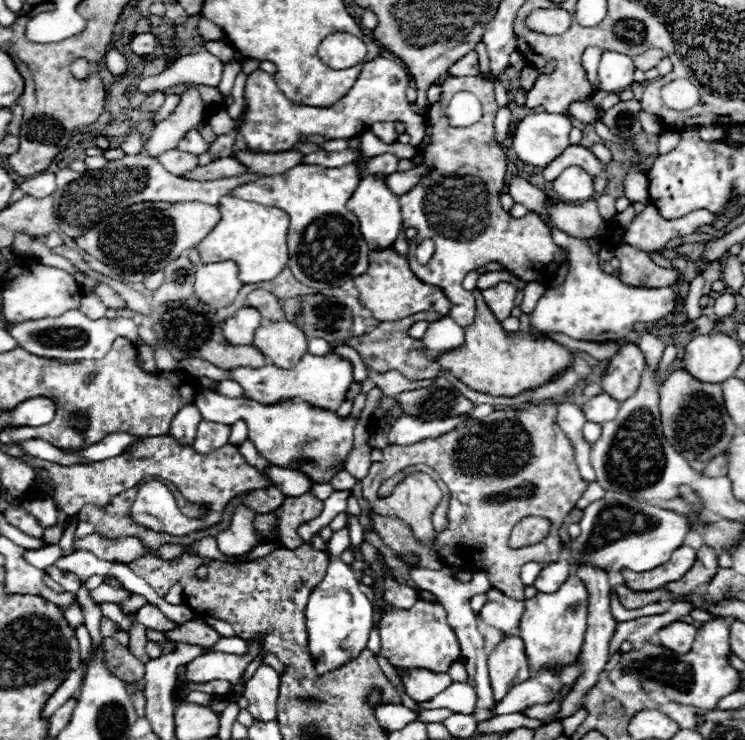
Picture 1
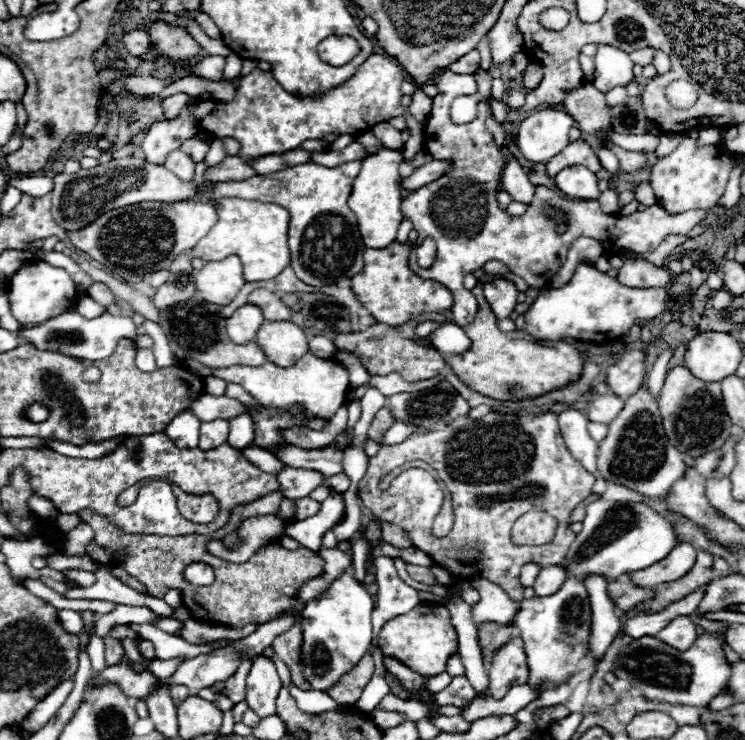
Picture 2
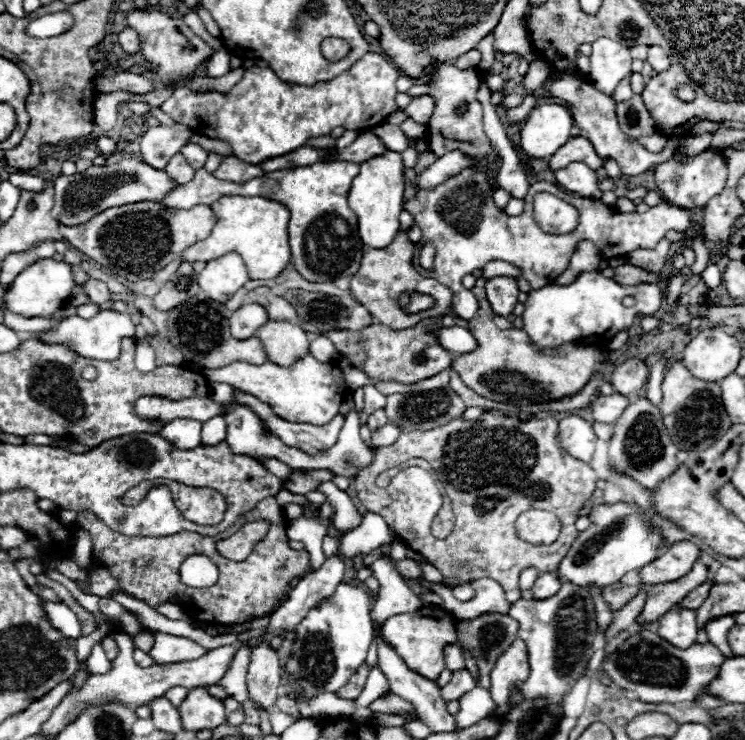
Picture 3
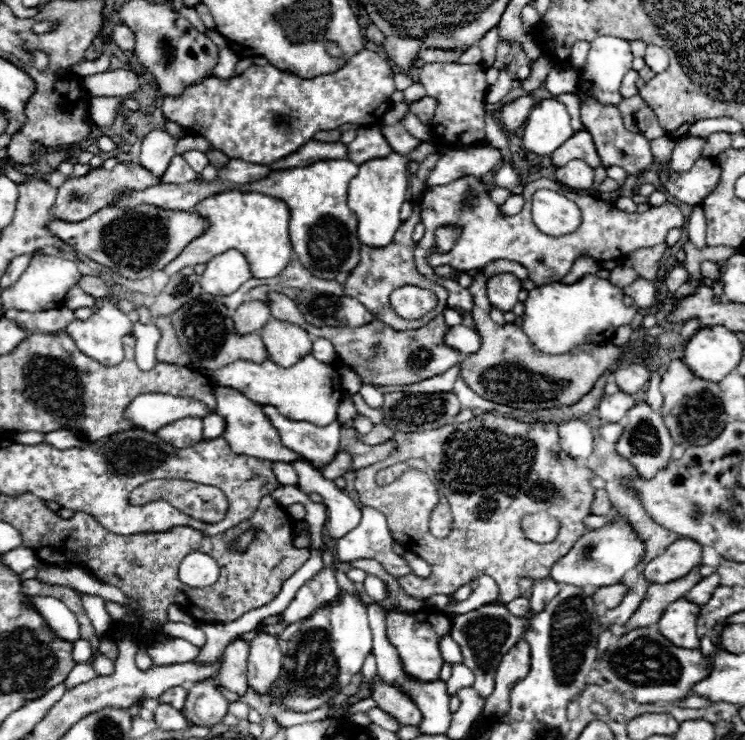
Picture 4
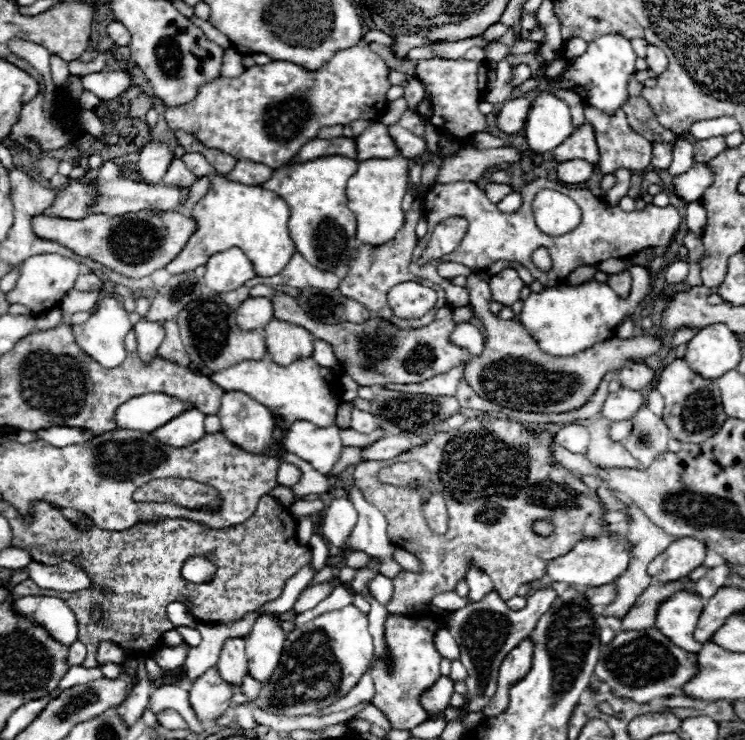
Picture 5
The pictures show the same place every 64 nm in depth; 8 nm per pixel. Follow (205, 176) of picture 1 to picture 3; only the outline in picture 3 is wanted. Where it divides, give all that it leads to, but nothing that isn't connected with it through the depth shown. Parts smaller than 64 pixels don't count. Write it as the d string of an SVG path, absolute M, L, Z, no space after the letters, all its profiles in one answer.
M226 156L222 164L212 172L212 176L216 176L218 180L244 182L256 176L264 176L264 172L256 164L244 164L244 160L236 160L236 156Z

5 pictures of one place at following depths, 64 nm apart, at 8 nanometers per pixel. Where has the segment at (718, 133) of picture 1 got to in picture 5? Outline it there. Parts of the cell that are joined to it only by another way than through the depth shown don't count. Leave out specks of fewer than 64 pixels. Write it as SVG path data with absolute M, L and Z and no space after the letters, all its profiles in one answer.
M686 140L676 142L668 172L672 176L678 176L682 172L688 172L688 168L692 168L692 164L694 164L694 144L692 142L686 142Z

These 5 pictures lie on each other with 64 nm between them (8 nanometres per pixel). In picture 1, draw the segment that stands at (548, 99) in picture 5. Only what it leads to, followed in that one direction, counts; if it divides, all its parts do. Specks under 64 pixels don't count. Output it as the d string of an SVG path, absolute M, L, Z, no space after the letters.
M550 112L530 114L518 122L514 136L512 136L512 148L522 162L526 162L530 166L546 168L554 158L558 158L570 146L570 142L568 142L570 130L572 130L572 124L570 124L568 116L550 114Z

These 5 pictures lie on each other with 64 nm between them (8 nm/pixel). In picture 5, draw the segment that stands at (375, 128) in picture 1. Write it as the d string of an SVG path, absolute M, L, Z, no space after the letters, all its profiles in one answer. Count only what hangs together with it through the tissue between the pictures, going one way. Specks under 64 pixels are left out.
M394 124L388 128L394 144L398 146L398 152L404 156L404 158L414 158L418 156L420 152L426 150L426 142L424 138L418 138L414 136L412 132L408 132L406 128L402 128L400 124Z

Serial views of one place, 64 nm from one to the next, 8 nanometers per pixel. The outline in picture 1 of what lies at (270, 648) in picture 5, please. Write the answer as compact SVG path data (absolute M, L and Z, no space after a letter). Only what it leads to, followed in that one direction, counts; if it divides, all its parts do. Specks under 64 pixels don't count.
M262 664L244 690L244 696L248 700L248 712L254 716L254 720L258 722L276 720L278 688L280 674L274 668Z

